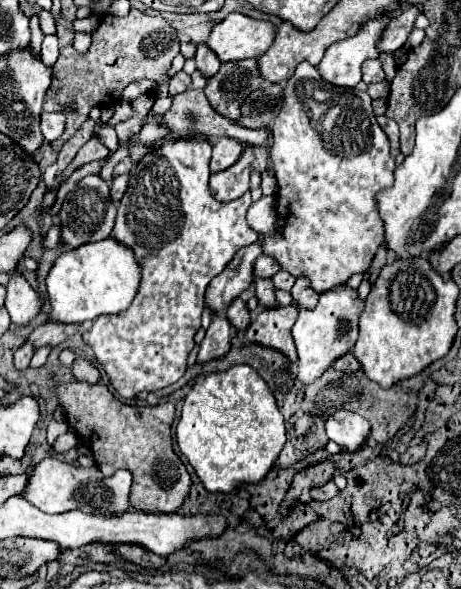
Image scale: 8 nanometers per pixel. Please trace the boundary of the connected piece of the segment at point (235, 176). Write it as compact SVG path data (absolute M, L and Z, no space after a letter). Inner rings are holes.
M245 148L243 156L227 170L211 174L209 190L219 202L231 202L249 190L249 174L253 162L253 148Z

